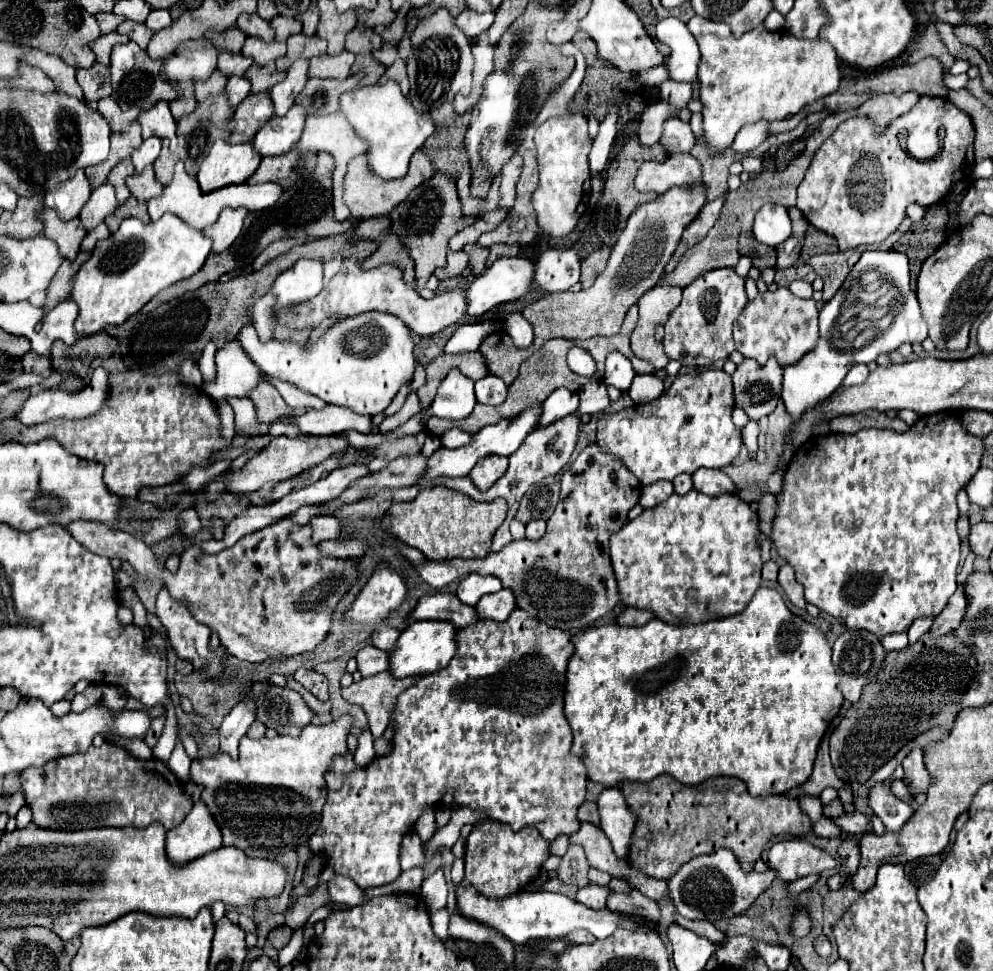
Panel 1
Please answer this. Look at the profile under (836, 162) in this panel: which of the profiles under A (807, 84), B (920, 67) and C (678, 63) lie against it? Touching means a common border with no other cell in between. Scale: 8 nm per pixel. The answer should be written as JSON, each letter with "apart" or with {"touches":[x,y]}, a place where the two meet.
{"A":"apart","B":{"touches":[934,96]},"C":"apart"}

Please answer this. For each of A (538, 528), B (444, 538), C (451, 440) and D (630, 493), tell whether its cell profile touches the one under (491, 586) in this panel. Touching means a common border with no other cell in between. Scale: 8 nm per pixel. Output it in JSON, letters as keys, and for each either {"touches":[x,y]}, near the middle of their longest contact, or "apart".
{"A":"apart","B":"apart","C":"apart","D":{"touches":[483,575]}}

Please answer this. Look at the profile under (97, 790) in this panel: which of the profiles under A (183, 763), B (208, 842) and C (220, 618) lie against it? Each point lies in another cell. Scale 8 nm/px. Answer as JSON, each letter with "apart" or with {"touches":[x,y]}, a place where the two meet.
{"A":{"touches":[173,774]},"B":{"touches":[183,818]},"C":"apart"}

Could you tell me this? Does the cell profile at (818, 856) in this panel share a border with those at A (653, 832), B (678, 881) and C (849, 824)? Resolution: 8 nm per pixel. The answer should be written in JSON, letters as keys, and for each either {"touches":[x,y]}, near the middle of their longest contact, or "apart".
{"A":{"touches":[791,837]},"B":{"touches":[774,870]},"C":"apart"}

